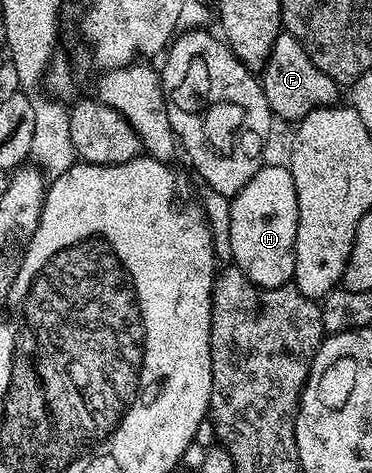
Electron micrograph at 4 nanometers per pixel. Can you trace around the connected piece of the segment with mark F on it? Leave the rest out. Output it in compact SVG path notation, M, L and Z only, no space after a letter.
M280 33L277 41L273 41L273 49L269 53L269 61L261 72L261 82L263 85L265 98L269 109L276 120L292 119L298 121L322 107L330 107L338 104L340 84L333 81L301 49L301 45L292 35Z

